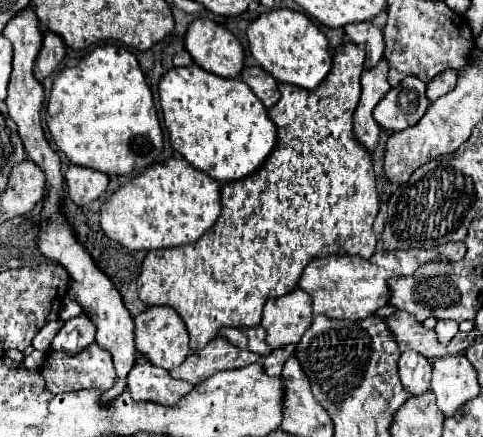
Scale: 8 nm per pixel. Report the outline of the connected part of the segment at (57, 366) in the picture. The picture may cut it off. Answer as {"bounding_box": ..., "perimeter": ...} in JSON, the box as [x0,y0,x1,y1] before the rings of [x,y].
{"bounding_box":[41,344,117,394],"perimeter":[[[91,344],[77,356],[69,356],[63,352],[53,352],[49,350],[45,356],[45,364],[41,370],[47,390],[53,394],[63,394],[63,392],[73,392],[73,390],[83,390],[83,388],[95,388],[99,392],[109,390],[117,382],[117,374],[113,368],[111,354],[107,350],[101,350],[97,344]]]}

